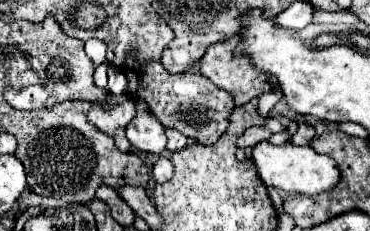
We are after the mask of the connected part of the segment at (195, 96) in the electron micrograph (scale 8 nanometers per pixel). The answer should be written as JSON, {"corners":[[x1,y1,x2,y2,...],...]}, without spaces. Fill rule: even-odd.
{"corners":[[130,52,120,68,128,78,126,92,132,98,138,98,148,106,148,110,156,116,156,120,164,128,176,128,184,136,200,142,202,146,212,146,228,128,230,114,234,110,234,100,228,92,214,86,198,72,182,72,170,74,158,60,146,64,132,64,136,62,136,52]]}

